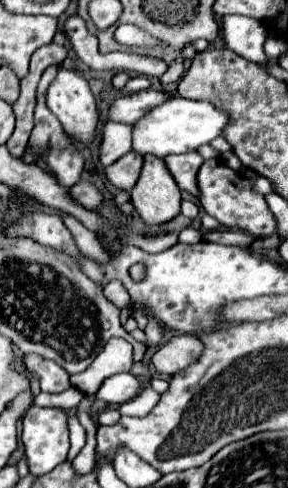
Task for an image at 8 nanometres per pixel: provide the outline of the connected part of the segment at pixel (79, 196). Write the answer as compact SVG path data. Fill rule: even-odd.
M79 181L75 187L71 187L69 197L85 209L95 209L103 203L103 195L97 191L95 185L91 185L87 181Z

